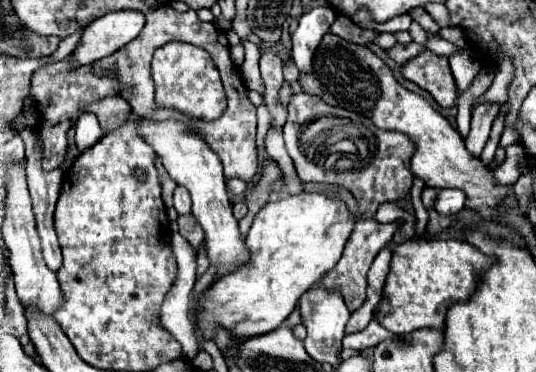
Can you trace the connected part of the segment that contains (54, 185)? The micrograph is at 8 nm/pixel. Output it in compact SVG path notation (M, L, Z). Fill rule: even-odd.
M22 127L18 131L18 135L22 137L24 145L26 145L26 175L28 175L28 187L30 187L30 195L32 195L32 205L34 205L34 215L36 215L36 225L38 225L38 233L42 239L42 253L44 253L44 261L52 271L58 271L62 265L62 253L60 253L60 245L54 233L54 209L56 209L56 199L60 195L60 187L62 187L62 171L44 171L40 161L42 161L42 143L38 143L38 135L34 133L34 129L30 127Z

